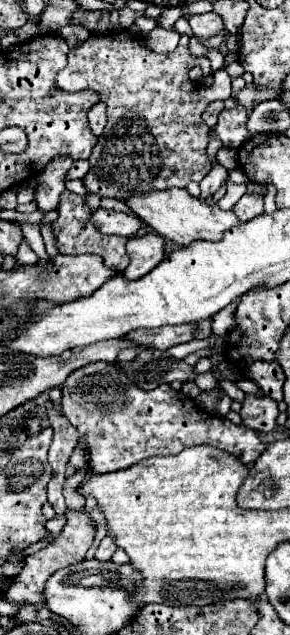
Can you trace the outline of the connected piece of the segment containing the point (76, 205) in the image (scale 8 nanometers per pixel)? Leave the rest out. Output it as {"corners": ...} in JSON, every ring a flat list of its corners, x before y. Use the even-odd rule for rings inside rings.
{"corners":[[64,190,58,202,58,220,52,224,54,228,54,236,56,236,56,246,60,250,60,254,98,254,106,260,106,264,110,264,112,268,118,268,118,272,122,272,128,266,128,252,126,252,126,242,128,238,124,236,108,236,98,232,88,216,90,216,90,208,84,204,84,198]]}

